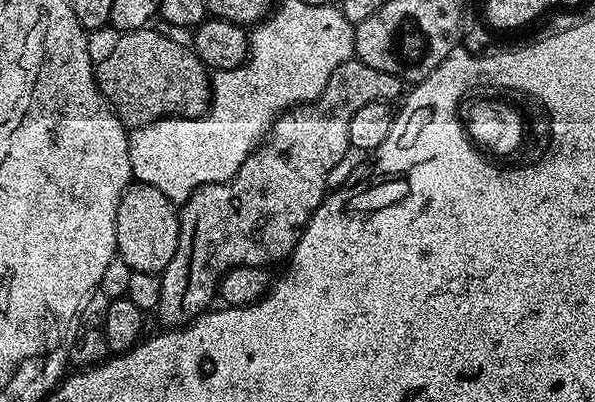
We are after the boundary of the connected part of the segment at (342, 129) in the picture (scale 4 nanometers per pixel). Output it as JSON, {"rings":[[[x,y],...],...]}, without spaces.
{"rings":[[[358,60],[341,64],[333,76],[329,76],[329,84],[325,84],[325,92],[321,92],[318,100],[287,110],[273,123],[267,137],[247,157],[245,164],[241,164],[230,182],[197,188],[179,210],[177,252],[173,252],[173,260],[169,260],[161,275],[163,287],[157,317],[163,321],[162,325],[167,328],[186,326],[198,314],[204,313],[216,301],[219,281],[233,266],[267,268],[272,265],[270,262],[282,263],[290,258],[308,220],[329,193],[329,172],[333,172],[337,160],[341,160],[349,148],[345,139],[353,112],[370,102],[390,103],[391,98],[398,99],[404,90],[404,83],[389,72],[377,72],[377,68],[369,68]]]}

